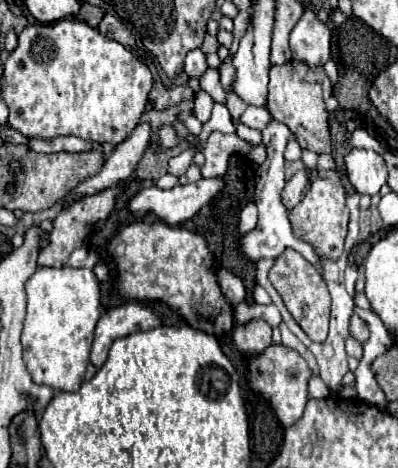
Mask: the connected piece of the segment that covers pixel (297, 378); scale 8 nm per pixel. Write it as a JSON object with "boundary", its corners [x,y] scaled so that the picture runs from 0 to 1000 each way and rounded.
{"boundary":[[[673,739],[658,756],[628,765],[628,825],[663,850],[673,850],[693,876],[693,889],[714,915],[744,906],[764,885],[774,859],[774,808],[779,786],[749,752],[724,748],[719,739]]]}

